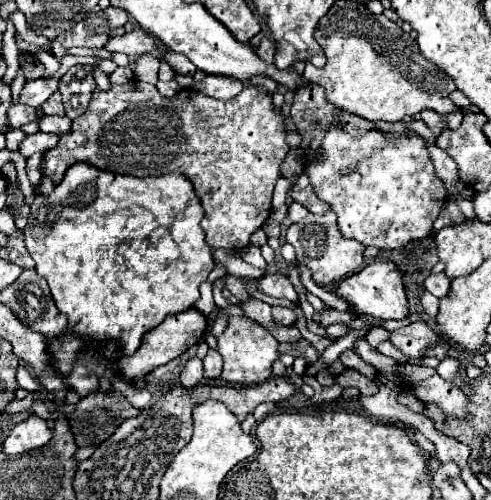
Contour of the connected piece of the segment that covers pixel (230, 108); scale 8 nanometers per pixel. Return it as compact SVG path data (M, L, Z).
M132 80L122 86L112 86L108 92L100 88L94 90L88 110L72 122L72 130L68 134L60 136L56 150L44 156L42 172L60 182L70 166L86 162L98 170L136 178L164 176L170 172L184 174L192 182L204 208L202 230L206 232L206 244L212 248L242 250L248 246L252 232L264 226L270 216L272 190L288 150L284 116L274 112L270 94L256 86L246 86L230 100L218 100L196 90L180 90L178 96L166 98L154 84Z

